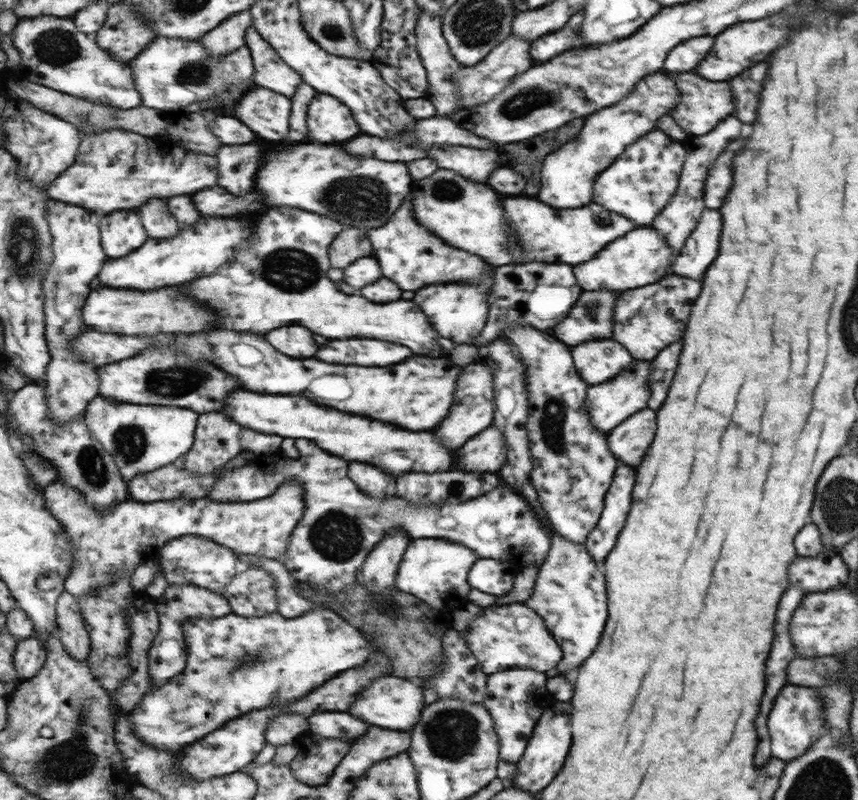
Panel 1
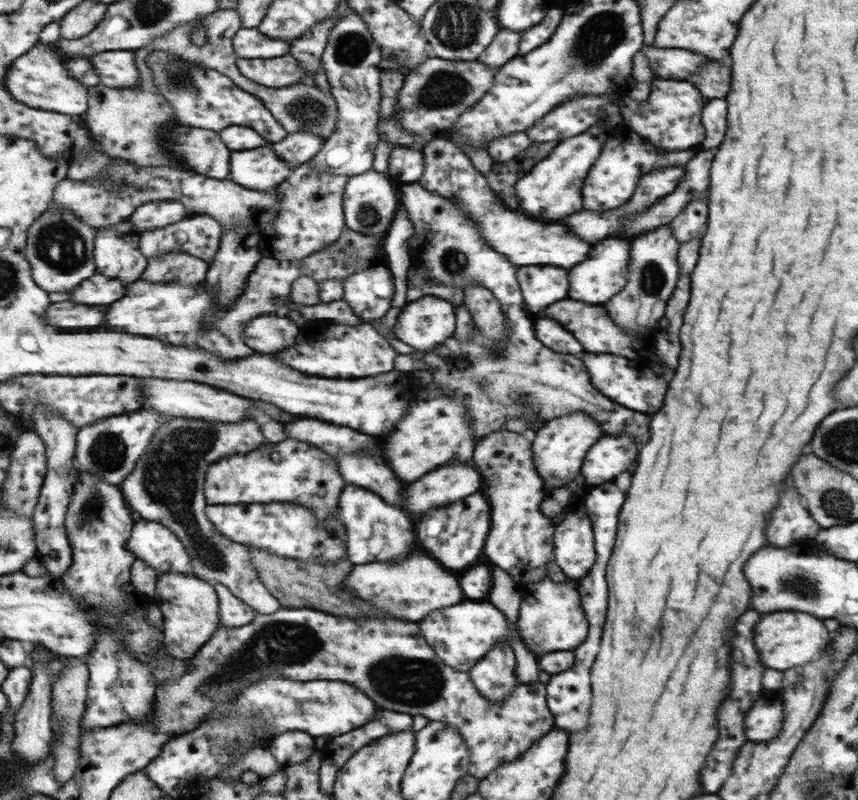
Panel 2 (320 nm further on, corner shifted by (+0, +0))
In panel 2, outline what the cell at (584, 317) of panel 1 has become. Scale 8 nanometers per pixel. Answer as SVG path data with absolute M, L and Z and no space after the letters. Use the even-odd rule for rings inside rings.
M541 318L537 320L533 327L537 340L541 340L541 344L549 344L549 348L553 352L567 352L567 354L577 354L581 352L581 344L575 340L576 337L571 336L567 328L561 328L557 322Z

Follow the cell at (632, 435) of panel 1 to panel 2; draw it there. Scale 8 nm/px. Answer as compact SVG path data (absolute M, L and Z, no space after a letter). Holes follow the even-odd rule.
M625 435L603 436L597 439L596 443L588 449L583 466L580 468L580 474L585 479L585 484L593 487L605 482L611 482L621 472L628 472L627 467L629 466L629 462L635 459L635 454L639 452L635 446L637 446L635 445L635 440Z

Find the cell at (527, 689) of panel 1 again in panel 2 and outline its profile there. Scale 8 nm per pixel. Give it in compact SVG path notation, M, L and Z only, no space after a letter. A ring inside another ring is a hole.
M497 641L468 670L476 689L491 702L503 702L520 683L513 675L514 656L509 644Z

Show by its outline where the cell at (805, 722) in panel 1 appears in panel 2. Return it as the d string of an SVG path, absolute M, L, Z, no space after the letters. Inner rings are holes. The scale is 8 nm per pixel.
M763 690L751 704L743 720L743 734L747 740L763 742L767 738L775 738L781 728L781 692L779 690Z

